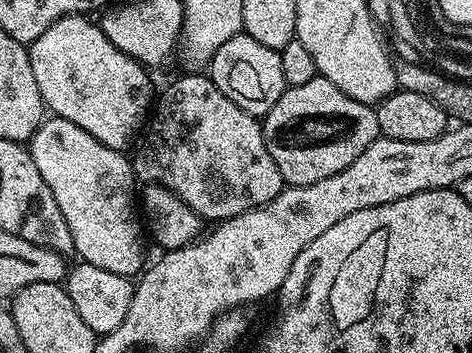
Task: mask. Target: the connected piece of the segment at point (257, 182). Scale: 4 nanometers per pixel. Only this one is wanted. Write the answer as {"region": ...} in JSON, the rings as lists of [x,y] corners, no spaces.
{"region":[[[187,73],[191,74],[164,88],[163,95],[160,98],[158,95],[150,111],[149,121],[137,142],[139,147],[133,153],[136,179],[143,184],[154,184],[172,190],[203,220],[232,218],[246,210],[263,206],[266,202],[272,202],[285,189],[285,183],[277,164],[273,164],[273,156],[269,156],[269,148],[265,148],[260,119],[237,108],[237,104],[233,104],[233,100],[229,100],[229,96],[225,96],[225,92],[221,92],[221,88],[217,88],[217,84],[213,84],[206,73]]]}

